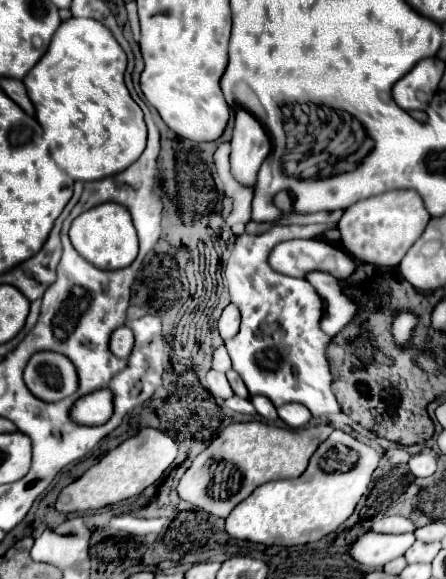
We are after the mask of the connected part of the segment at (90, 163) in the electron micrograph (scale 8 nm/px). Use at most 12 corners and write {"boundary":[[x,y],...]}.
{"boundary":[[98,20],[60,24],[24,76],[74,180],[144,152],[126,54]]}

